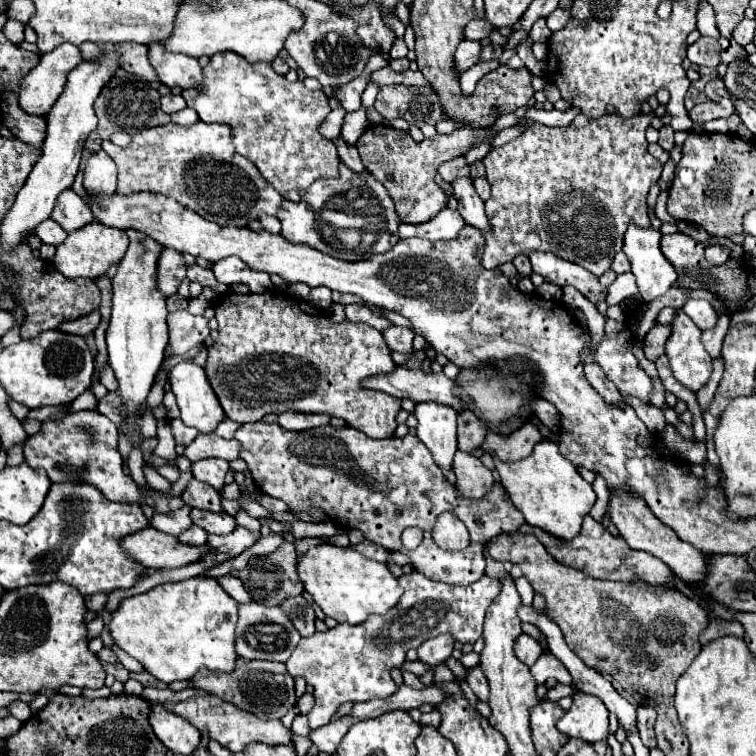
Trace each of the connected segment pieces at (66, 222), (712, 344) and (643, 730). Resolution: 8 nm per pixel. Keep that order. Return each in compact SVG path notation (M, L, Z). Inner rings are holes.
M66 189L58 195L58 201L52 211L52 219L64 229L64 231L76 231L84 227L86 223L94 221L94 215L90 207L82 201L80 195L76 195L72 189Z
M722 313L720 319L718 319L718 323L716 323L716 327L702 333L702 345L706 347L706 351L710 353L712 359L720 357L722 341L724 341L724 335L726 335L728 327L730 327L730 317L726 313Z
M638 707L638 733L646 747L656 747L654 721L656 721L656 711L652 707Z

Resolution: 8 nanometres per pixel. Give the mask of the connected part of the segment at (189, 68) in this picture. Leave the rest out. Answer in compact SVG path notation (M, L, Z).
M160 43L148 45L150 65L158 73L158 81L168 87L198 87L202 83L202 67L198 59L186 57L182 53L166 53Z

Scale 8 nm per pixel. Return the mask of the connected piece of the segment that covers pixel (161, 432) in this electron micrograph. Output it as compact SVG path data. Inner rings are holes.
M166 419L158 421L158 445L156 445L156 455L166 459L166 461L176 461L176 451L174 451L176 443L174 437L170 433L170 425Z

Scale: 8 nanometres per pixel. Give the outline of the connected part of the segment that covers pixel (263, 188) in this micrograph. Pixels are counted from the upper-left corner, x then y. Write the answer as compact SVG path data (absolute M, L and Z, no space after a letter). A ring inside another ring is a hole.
M198 121L190 127L180 127L168 123L134 135L130 147L126 149L110 141L104 141L102 149L118 167L116 193L162 193L166 197L174 197L180 205L218 225L246 227L250 221L258 219L258 213L276 215L282 203L282 195L268 185L258 167L236 153L230 139L230 127L226 125Z

